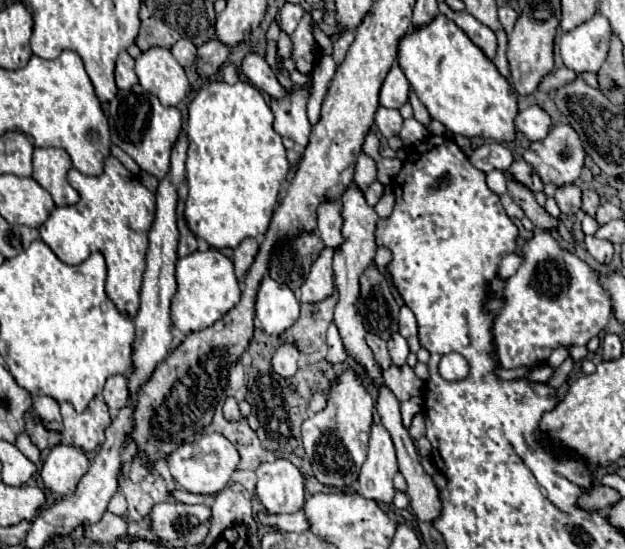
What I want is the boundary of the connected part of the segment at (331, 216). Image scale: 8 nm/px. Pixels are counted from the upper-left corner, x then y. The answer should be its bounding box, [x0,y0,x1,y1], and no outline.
[318,200,344,248]

